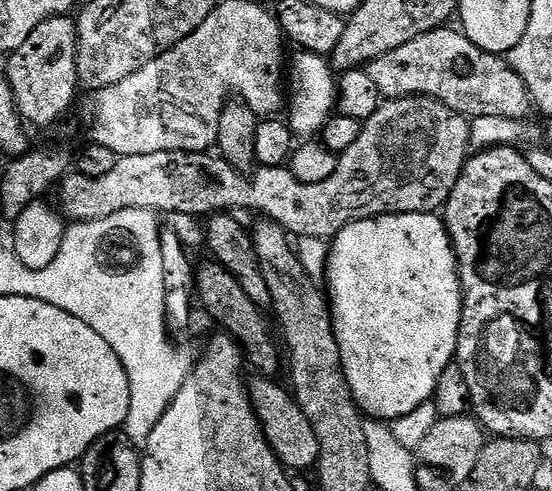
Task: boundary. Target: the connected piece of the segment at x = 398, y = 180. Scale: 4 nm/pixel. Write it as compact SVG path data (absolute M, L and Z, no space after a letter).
M402 96L399 100L383 99L378 105L376 114L372 114L372 118L368 118L360 130L360 138L356 138L356 142L352 142L352 146L348 146L348 150L344 150L338 157L338 165L336 166L336 174L332 174L332 178L324 178L324 182L316 182L315 184L305 184L300 182L290 173L289 167L281 168L263 168L257 169L258 173L249 180L246 174L239 169L234 168L227 160L222 159L221 155L205 152L157 152L156 154L132 154L131 156L120 156L116 162L116 166L112 166L111 172L103 174L100 178L88 178L82 176L78 171L71 171L62 177L57 185L58 204L56 208L59 213L67 221L70 222L88 222L89 220L99 220L100 218L108 218L112 214L120 214L120 210L148 210L155 214L163 214L162 212L171 212L174 216L202 216L209 217L211 214L230 214L234 208L255 208L258 212L263 212L267 221L280 224L286 229L291 237L316 238L317 240L329 241L338 235L340 230L344 230L344 226L348 226L352 220L370 220L373 216L399 216L400 214L416 214L417 212L437 213L439 210L445 209L446 200L452 194L452 190L456 186L456 182L462 173L462 167L466 165L470 147L470 120L460 113L452 111L448 106L444 106L444 102L433 100L427 96Z

